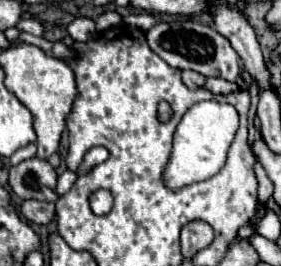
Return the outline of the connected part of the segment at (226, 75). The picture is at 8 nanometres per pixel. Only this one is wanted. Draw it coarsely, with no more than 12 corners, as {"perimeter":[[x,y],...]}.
{"perimeter":[[193,19],[157,23],[149,47],[171,67],[237,81],[229,39]]}

